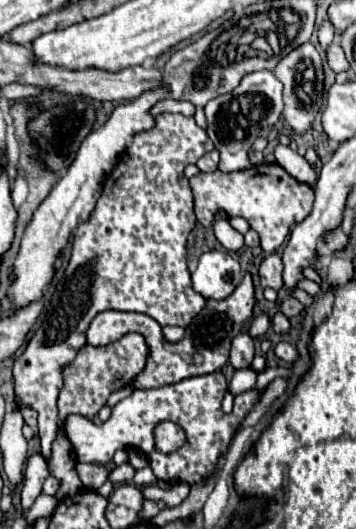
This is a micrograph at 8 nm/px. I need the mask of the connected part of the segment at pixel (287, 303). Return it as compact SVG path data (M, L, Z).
M287 296L287 298L281 302L281 312L283 312L287 318L295 318L295 316L299 316L299 314L303 312L303 304L301 304L297 298Z

